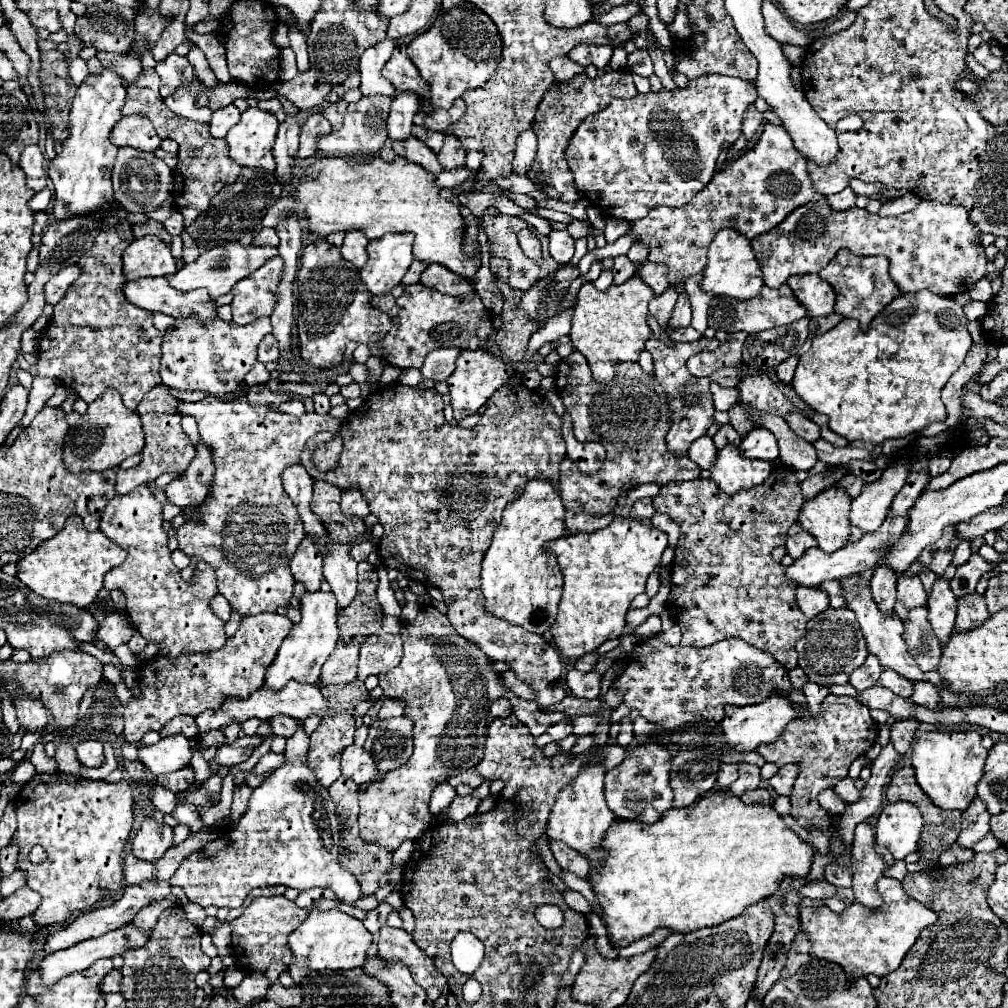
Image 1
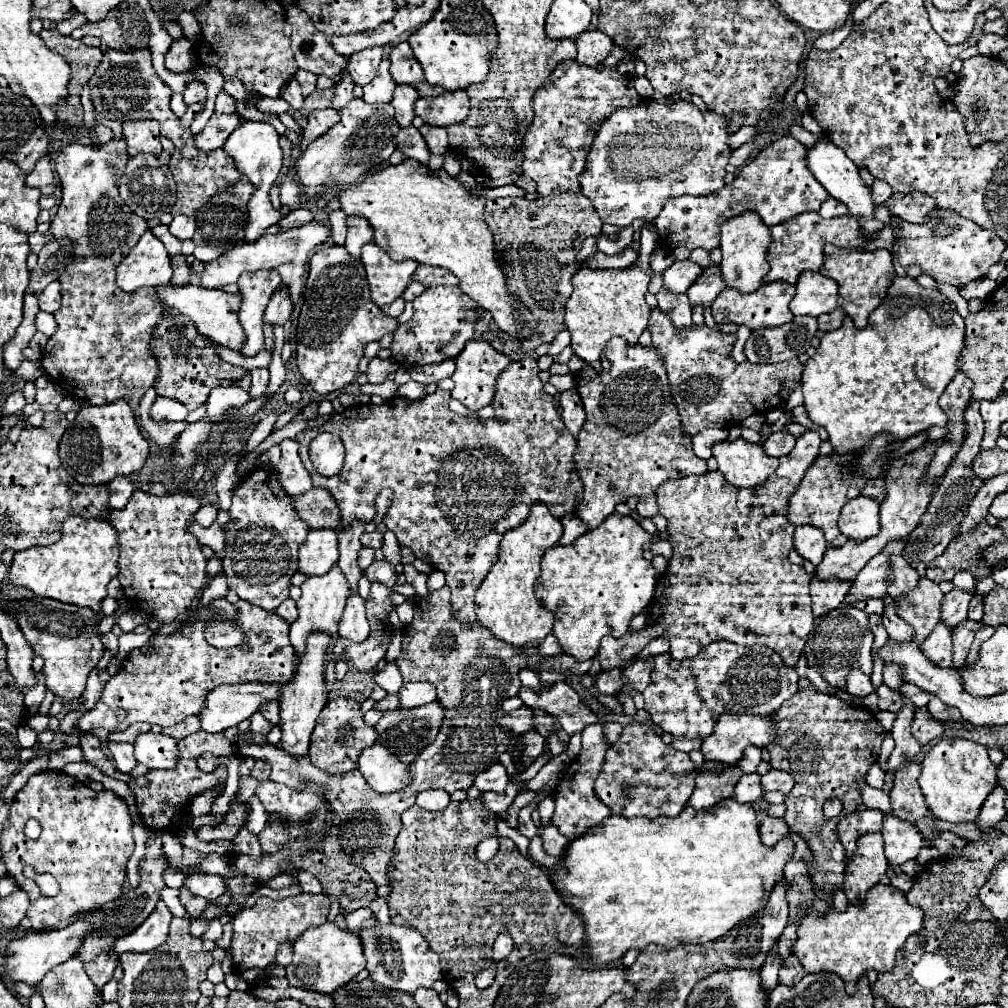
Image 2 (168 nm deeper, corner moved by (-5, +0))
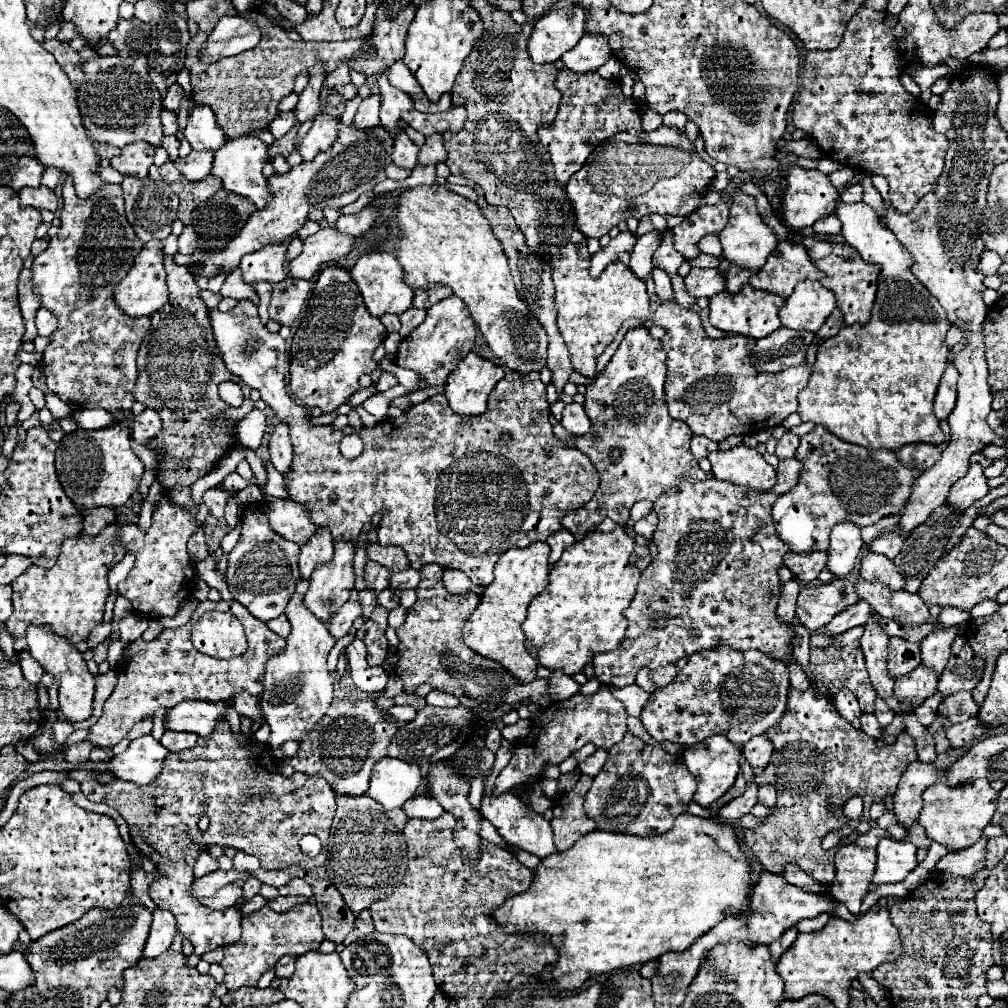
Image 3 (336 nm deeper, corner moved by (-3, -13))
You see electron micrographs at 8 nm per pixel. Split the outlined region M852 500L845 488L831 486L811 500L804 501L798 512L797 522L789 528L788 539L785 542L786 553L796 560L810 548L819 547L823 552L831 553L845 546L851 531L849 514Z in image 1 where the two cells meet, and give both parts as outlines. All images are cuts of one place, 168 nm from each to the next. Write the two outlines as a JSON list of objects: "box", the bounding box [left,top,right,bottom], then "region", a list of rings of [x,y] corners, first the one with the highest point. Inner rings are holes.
[{"box":[798,486,852,552],"region":[[[831,486],[800,507],[798,524],[814,535],[823,552],[836,552],[849,541],[852,500],[845,488]]]},{"box":[785,522,817,560],"region":[[[798,522],[790,526],[788,531],[788,539],[785,542],[786,553],[794,560],[800,559],[803,554],[810,548],[817,547],[816,538],[814,535],[802,528]]]}]

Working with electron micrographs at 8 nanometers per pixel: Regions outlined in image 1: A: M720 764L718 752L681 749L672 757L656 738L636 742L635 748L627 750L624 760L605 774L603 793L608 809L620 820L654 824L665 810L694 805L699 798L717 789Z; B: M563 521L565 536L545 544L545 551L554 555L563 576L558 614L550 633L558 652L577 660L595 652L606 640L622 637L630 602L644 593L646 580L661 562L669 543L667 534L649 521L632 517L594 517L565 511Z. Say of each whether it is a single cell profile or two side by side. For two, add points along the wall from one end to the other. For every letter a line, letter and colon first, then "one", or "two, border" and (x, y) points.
A: two, border (673, 757), (670, 762), (671, 767), (668, 777), (669, 785), (673, 791), (673, 806)
B: two, border (614, 516), (599, 529), (572, 535), (566, 534)

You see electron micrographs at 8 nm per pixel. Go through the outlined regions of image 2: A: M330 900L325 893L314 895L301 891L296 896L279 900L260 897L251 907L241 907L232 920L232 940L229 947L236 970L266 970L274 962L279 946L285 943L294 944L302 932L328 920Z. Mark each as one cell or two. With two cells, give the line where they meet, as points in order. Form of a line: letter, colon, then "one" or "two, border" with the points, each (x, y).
A: one

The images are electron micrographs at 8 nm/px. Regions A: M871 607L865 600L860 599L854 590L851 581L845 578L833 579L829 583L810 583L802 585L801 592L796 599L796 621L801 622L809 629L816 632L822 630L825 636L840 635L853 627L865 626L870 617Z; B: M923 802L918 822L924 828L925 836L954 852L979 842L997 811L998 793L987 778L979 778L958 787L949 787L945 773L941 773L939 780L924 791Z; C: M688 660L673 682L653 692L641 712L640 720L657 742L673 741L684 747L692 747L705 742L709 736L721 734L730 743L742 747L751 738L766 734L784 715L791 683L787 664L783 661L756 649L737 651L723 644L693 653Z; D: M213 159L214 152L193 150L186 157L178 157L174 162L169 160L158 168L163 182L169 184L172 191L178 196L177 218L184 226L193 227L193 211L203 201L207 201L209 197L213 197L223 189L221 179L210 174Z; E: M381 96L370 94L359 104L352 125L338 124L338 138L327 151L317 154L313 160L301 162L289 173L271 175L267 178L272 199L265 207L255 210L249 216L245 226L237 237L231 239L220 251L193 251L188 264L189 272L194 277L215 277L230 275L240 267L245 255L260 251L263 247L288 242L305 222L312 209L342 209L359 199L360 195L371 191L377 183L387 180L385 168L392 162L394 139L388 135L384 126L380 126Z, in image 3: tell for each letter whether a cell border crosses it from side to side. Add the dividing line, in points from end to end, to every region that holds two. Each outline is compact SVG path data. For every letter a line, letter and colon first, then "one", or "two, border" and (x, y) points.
A: two, border (859, 598), (856, 602), (841, 610), (822, 629)
B: one
C: one
D: two, border (174, 162), (173, 164), (176, 168), (191, 182), (205, 178), (209, 173)
E: two, border (351, 125), (362, 129), (379, 126)

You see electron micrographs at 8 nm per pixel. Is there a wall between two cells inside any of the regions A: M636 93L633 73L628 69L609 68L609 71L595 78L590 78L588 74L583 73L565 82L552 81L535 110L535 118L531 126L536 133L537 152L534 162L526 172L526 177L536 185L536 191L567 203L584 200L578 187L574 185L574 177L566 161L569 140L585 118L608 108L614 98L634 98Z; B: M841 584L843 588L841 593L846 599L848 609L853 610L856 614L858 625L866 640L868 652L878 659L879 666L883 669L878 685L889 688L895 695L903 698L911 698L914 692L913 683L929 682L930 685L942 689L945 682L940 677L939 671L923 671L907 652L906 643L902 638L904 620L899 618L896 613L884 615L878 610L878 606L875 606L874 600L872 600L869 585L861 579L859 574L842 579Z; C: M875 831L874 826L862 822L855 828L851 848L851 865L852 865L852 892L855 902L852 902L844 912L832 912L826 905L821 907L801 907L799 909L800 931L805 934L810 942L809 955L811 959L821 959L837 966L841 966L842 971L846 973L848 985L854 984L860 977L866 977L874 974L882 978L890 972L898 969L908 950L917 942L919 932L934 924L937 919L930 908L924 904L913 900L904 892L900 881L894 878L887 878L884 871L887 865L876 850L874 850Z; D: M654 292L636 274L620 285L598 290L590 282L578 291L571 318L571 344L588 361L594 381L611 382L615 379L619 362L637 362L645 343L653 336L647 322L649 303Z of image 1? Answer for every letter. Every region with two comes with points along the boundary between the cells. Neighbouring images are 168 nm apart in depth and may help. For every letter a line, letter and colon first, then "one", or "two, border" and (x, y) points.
A: one
B: two, border (883, 670), (892, 669), (912, 683)
C: two, border (882, 874), (875, 882), (882, 900), (879, 906), (866, 907), (855, 901)
D: one

